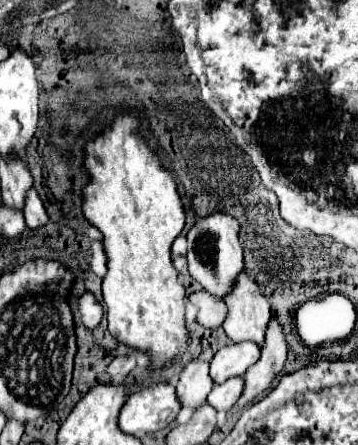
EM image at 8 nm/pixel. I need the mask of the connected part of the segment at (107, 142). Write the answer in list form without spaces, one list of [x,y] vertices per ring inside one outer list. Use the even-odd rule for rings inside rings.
[[[119,115],[105,135],[87,143],[85,167],[91,181],[83,187],[83,213],[105,237],[107,275],[103,279],[103,299],[107,305],[109,333],[129,349],[147,353],[151,359],[149,369],[163,369],[191,343],[185,325],[185,287],[179,283],[177,271],[171,265],[171,243],[185,225],[185,213],[175,175],[161,165],[159,155],[137,135],[137,125],[139,121],[135,115]]]

